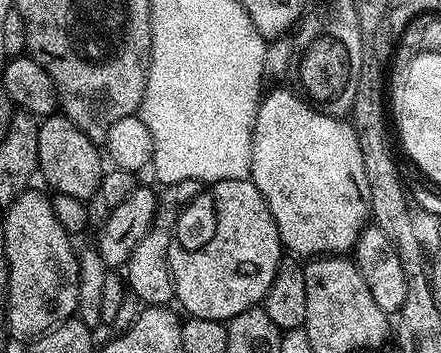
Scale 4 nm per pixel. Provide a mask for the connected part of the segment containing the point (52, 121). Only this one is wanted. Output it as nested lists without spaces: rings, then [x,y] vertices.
[[[55,114],[45,117],[38,126],[38,172],[46,179],[47,189],[55,188],[53,191],[59,196],[71,196],[77,200],[86,202],[97,197],[98,187],[104,175],[104,156],[99,145],[83,134],[67,116]]]

